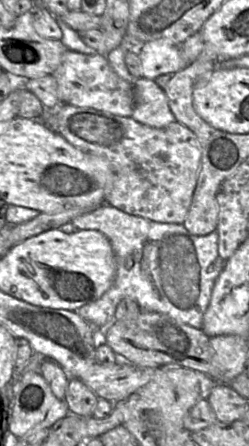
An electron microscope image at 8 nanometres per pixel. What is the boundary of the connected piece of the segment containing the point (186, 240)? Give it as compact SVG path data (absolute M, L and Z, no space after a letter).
M104 203L74 218L78 230L96 230L107 237L116 260L116 274L111 287L94 302L75 312L96 326L108 326L122 299L135 300L142 311L166 314L173 319L202 329L203 317L225 261L218 253L218 233L205 236L191 234L183 224L159 223Z

